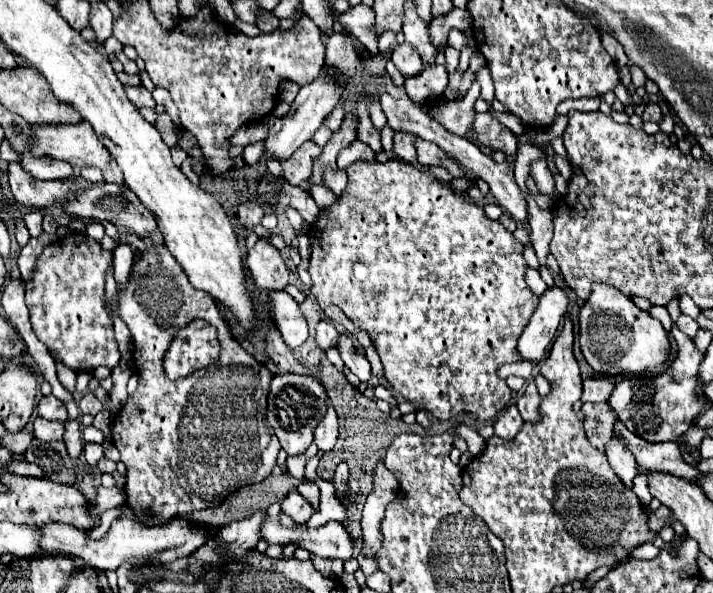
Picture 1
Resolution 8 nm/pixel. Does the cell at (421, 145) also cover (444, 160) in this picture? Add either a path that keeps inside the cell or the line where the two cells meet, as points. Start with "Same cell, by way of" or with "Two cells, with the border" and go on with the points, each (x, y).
Same cell, by way of (429, 158)

